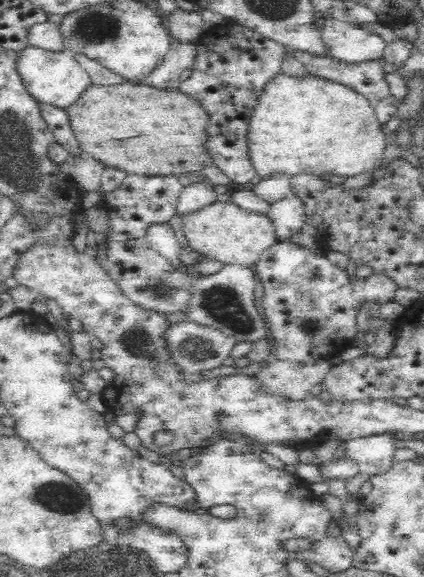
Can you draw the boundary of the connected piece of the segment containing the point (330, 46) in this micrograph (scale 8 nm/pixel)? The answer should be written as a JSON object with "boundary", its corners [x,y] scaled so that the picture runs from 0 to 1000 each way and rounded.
{"boundary":[[[771,33],[755,54],[767,92],[816,109],[849,109],[903,99],[910,73],[892,57],[868,57],[792,33]]]}

